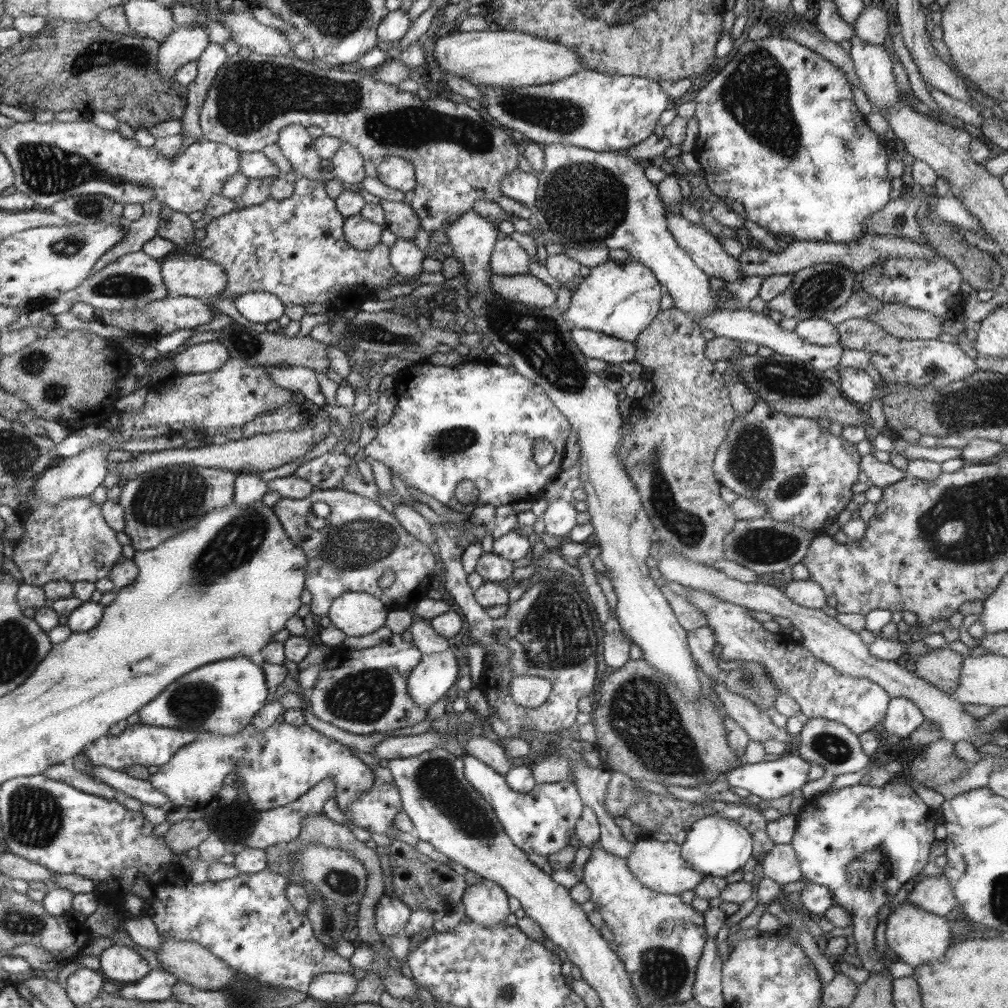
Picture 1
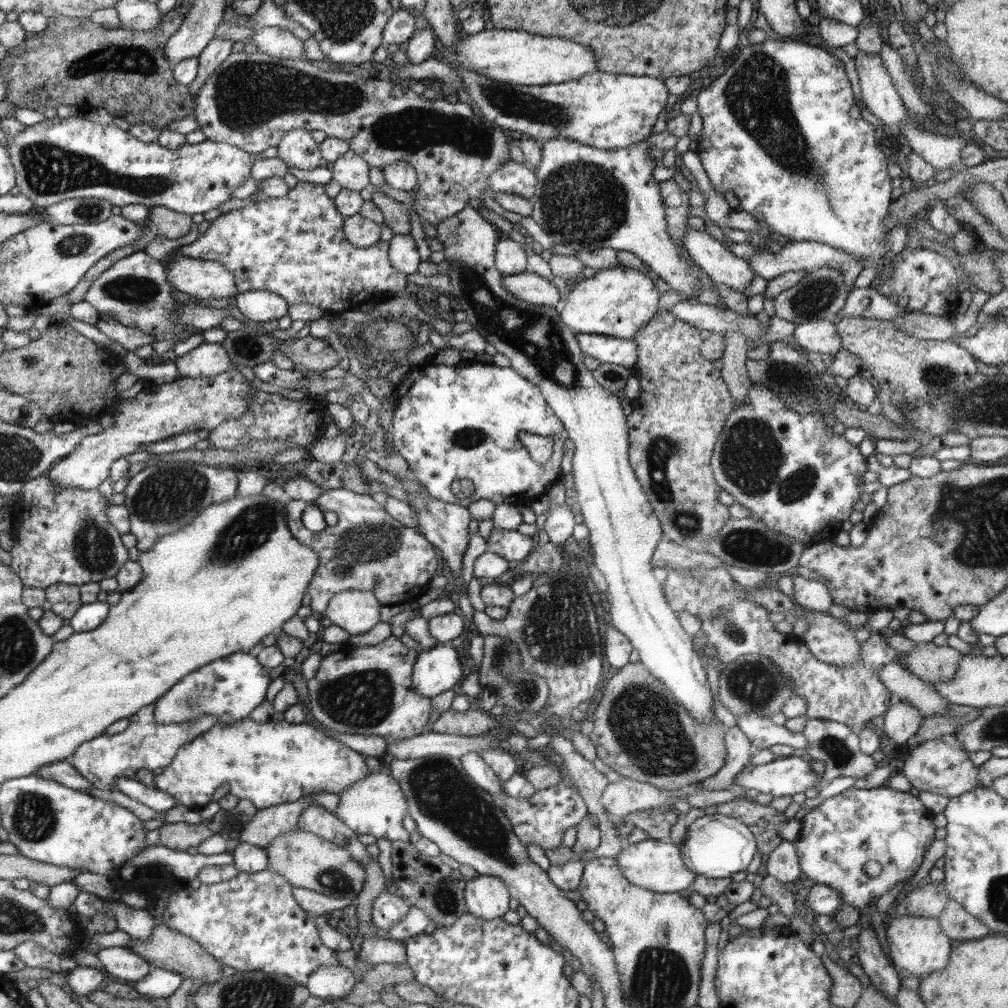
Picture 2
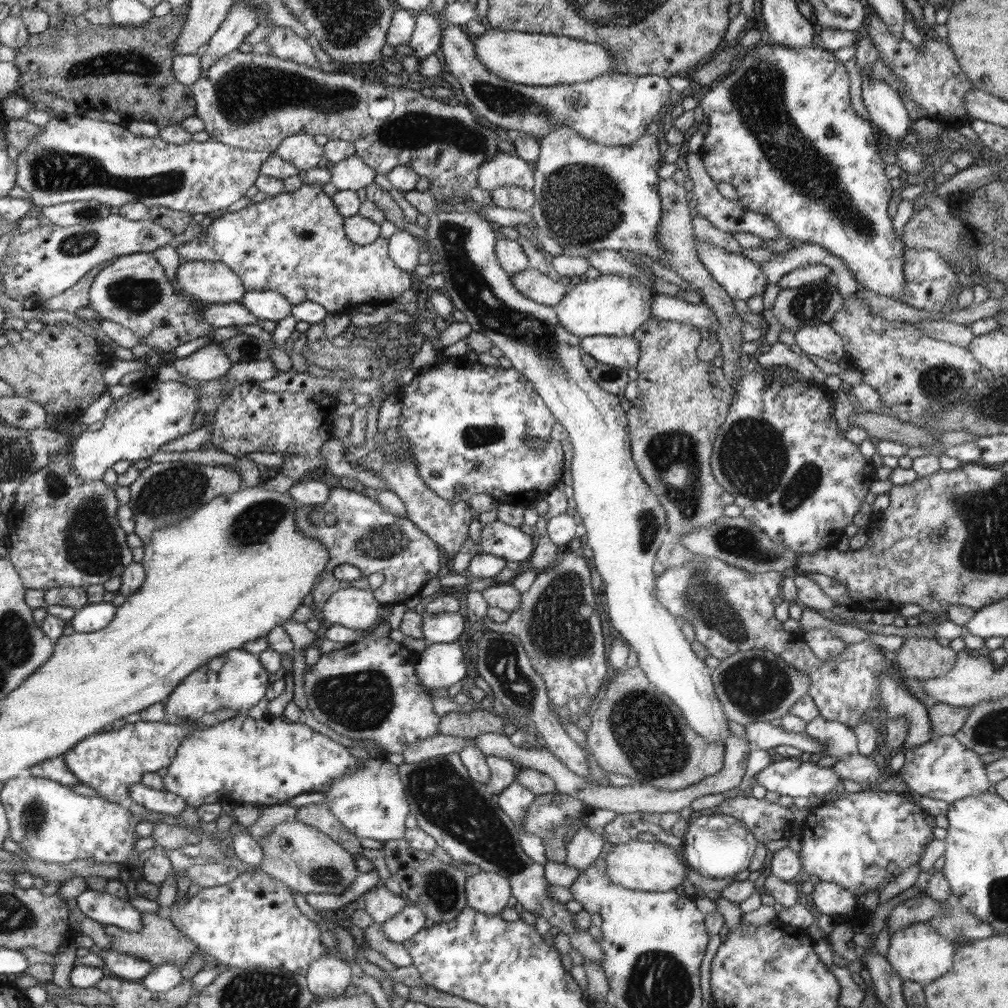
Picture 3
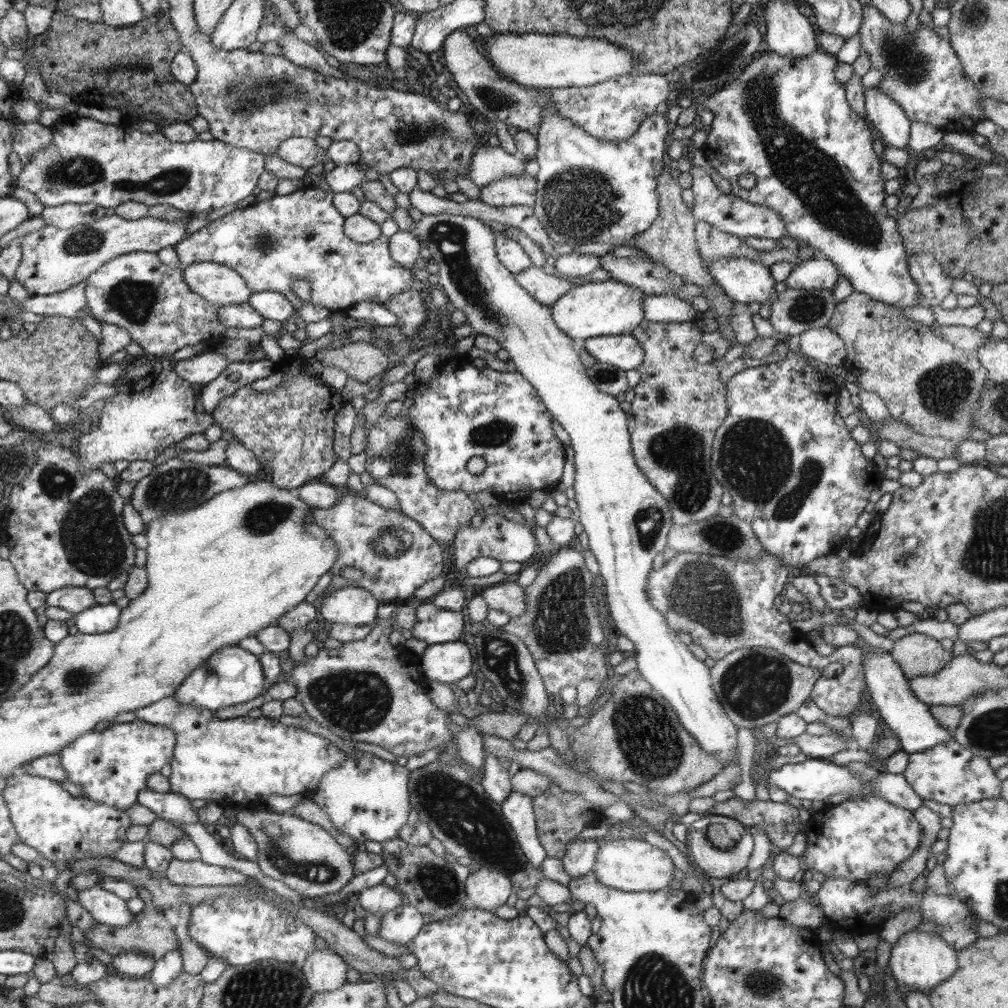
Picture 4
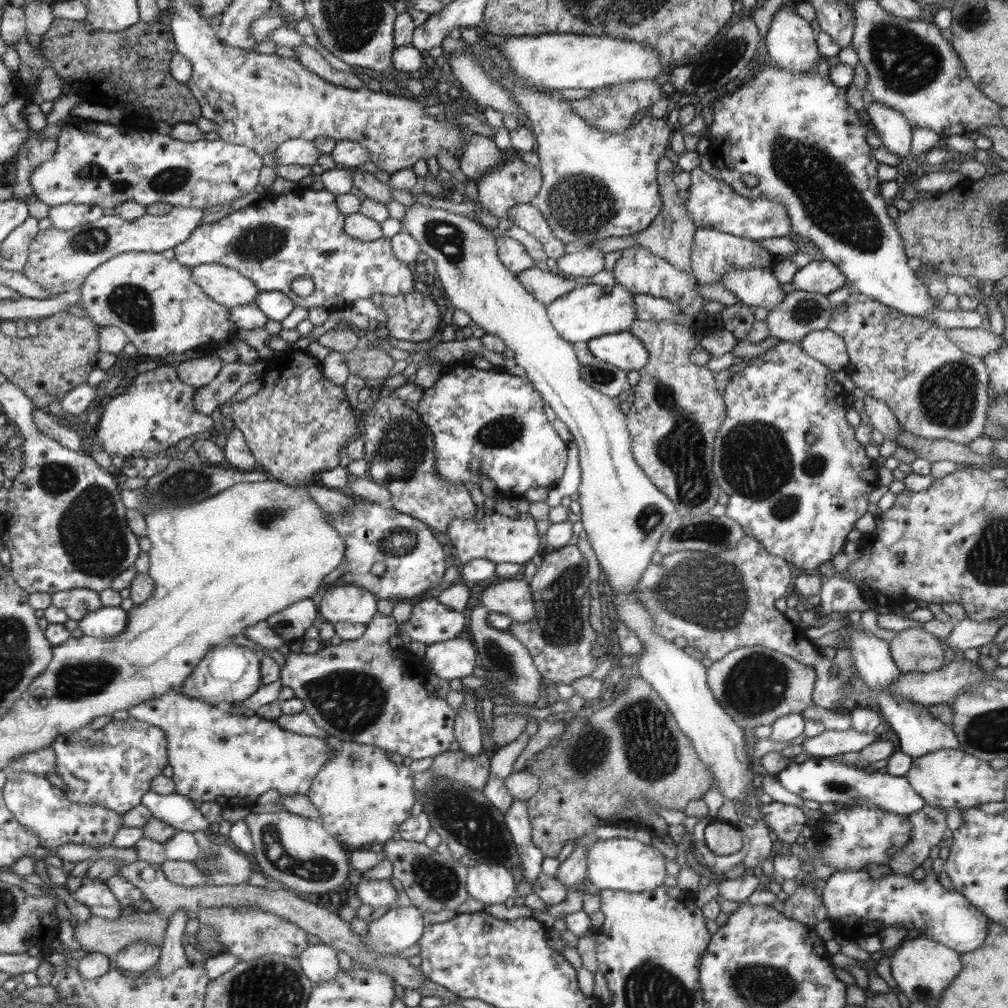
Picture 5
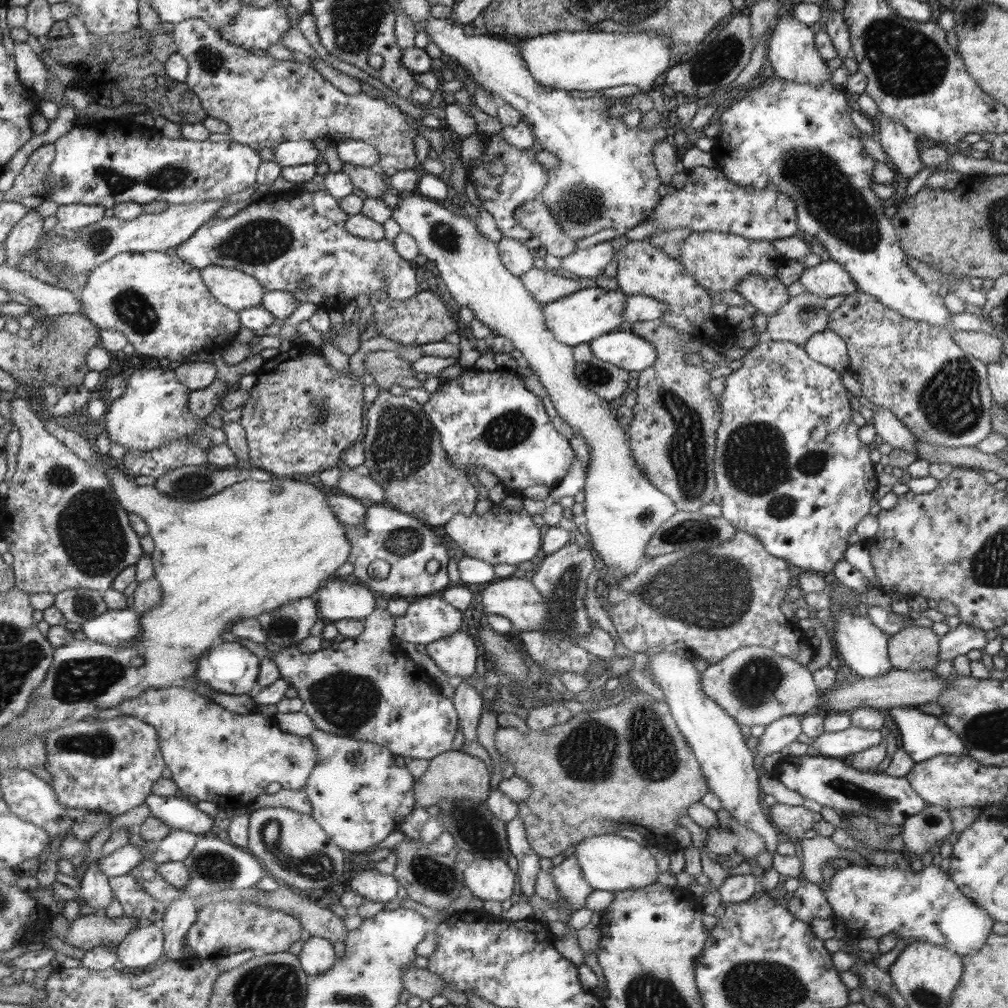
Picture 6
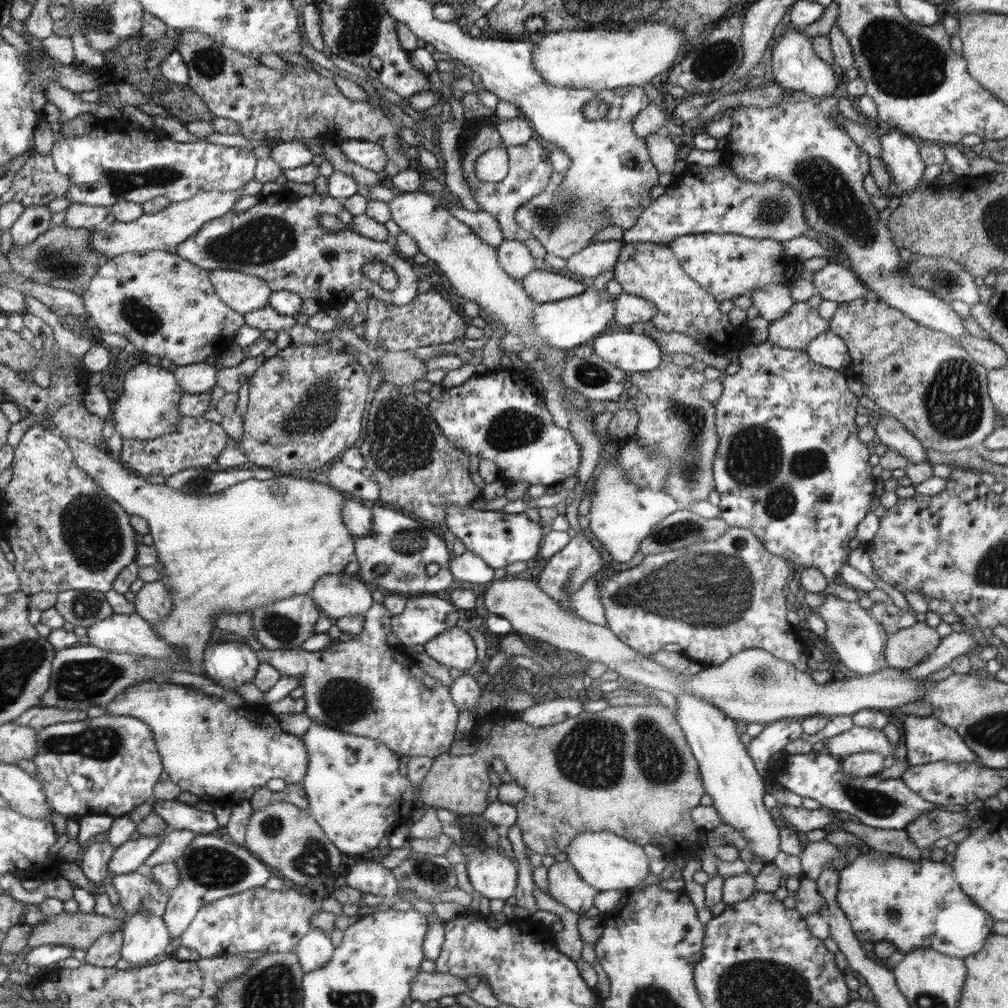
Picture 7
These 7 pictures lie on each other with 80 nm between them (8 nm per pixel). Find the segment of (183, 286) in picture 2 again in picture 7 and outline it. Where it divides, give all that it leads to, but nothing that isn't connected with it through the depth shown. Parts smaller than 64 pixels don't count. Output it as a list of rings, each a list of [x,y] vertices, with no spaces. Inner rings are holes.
[[[216,269],[209,271],[209,279],[220,300],[236,312],[245,315],[269,306],[272,290],[260,277],[230,269]]]

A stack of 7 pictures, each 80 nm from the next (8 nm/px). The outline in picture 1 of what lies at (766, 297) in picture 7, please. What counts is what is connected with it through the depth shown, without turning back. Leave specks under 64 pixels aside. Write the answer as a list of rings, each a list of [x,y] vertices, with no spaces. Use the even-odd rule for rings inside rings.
[[[667,209],[667,225],[678,244],[709,276],[722,278],[728,283],[744,277],[737,258],[729,256],[708,230],[670,209]]]

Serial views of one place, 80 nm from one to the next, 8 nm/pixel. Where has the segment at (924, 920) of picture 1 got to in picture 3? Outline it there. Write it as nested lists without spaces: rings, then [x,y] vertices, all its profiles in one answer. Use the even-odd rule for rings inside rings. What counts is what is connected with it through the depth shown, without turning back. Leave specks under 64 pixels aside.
[[[929,921],[909,924],[894,931],[889,940],[888,962],[906,984],[912,981],[918,985],[918,990],[920,986],[944,976],[952,968],[953,954],[958,947],[953,941],[940,935]]]

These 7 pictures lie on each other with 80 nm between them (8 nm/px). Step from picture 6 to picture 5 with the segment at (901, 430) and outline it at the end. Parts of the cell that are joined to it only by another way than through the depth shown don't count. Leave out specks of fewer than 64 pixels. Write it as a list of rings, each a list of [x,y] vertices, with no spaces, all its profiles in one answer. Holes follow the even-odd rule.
[[[868,395],[863,398],[863,401],[865,421],[882,432],[884,438],[895,441],[902,426],[894,416],[893,410],[885,402]]]

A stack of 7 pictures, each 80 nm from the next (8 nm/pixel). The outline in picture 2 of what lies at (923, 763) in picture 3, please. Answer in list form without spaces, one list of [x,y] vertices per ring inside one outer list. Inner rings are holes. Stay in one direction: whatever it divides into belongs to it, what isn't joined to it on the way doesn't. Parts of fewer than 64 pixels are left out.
[[[951,734],[934,740],[920,742],[912,753],[906,756],[901,772],[908,778],[913,786],[913,791],[928,790],[930,792],[947,796],[949,799],[973,791],[979,786],[978,766],[968,758],[961,742]]]

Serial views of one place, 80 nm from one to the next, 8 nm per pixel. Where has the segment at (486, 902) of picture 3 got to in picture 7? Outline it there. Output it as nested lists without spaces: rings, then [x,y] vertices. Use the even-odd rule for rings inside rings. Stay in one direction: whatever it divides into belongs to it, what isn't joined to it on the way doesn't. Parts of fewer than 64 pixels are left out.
[[[488,848],[482,855],[471,858],[467,862],[467,875],[474,890],[488,898],[506,901],[517,888],[516,866],[510,862],[512,858],[504,856],[502,850]]]

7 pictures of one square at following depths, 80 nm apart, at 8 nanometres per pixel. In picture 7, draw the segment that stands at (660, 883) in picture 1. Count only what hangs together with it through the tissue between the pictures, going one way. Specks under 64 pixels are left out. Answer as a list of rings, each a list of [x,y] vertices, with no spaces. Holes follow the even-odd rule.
[[[585,832],[571,840],[566,850],[566,862],[587,882],[592,888],[599,891],[634,889],[634,886],[642,884],[648,874],[648,856],[644,852],[643,845],[637,845],[635,841],[618,836],[610,832]]]

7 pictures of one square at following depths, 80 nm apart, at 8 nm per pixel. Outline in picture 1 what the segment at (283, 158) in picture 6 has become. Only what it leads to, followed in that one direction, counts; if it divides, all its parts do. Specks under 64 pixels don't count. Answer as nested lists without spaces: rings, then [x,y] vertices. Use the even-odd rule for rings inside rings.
[[[288,124],[280,132],[277,146],[298,176],[321,181],[321,157],[314,149],[314,140],[310,138],[307,128],[300,124]]]

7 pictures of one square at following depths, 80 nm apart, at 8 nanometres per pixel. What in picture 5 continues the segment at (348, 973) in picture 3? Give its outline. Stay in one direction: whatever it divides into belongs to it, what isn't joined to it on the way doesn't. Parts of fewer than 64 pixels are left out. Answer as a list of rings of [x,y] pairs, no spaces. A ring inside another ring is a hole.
[[[321,941],[305,948],[299,963],[313,986],[334,980],[340,974],[341,968],[336,954],[337,950]]]

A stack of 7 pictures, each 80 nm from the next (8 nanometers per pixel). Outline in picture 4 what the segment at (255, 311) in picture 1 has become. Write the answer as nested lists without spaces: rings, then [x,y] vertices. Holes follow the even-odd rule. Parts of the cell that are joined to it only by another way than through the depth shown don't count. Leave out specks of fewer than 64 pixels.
[[[272,291],[254,292],[248,301],[250,306],[256,312],[259,312],[264,319],[269,318],[270,320],[284,323],[295,314],[296,306],[283,293]]]

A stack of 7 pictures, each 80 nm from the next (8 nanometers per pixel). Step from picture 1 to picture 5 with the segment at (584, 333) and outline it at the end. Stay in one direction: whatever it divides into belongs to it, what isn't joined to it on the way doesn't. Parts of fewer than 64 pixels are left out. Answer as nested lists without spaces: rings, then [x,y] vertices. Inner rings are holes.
[[[630,331],[599,336],[589,340],[587,347],[596,359],[625,371],[639,371],[650,360],[646,345]]]

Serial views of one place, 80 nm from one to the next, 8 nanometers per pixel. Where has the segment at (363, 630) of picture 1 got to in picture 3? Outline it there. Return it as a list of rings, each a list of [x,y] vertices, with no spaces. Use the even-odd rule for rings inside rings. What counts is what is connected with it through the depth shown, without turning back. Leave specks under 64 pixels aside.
[[[344,588],[332,595],[321,610],[331,625],[367,630],[374,626],[381,609],[371,590]]]

